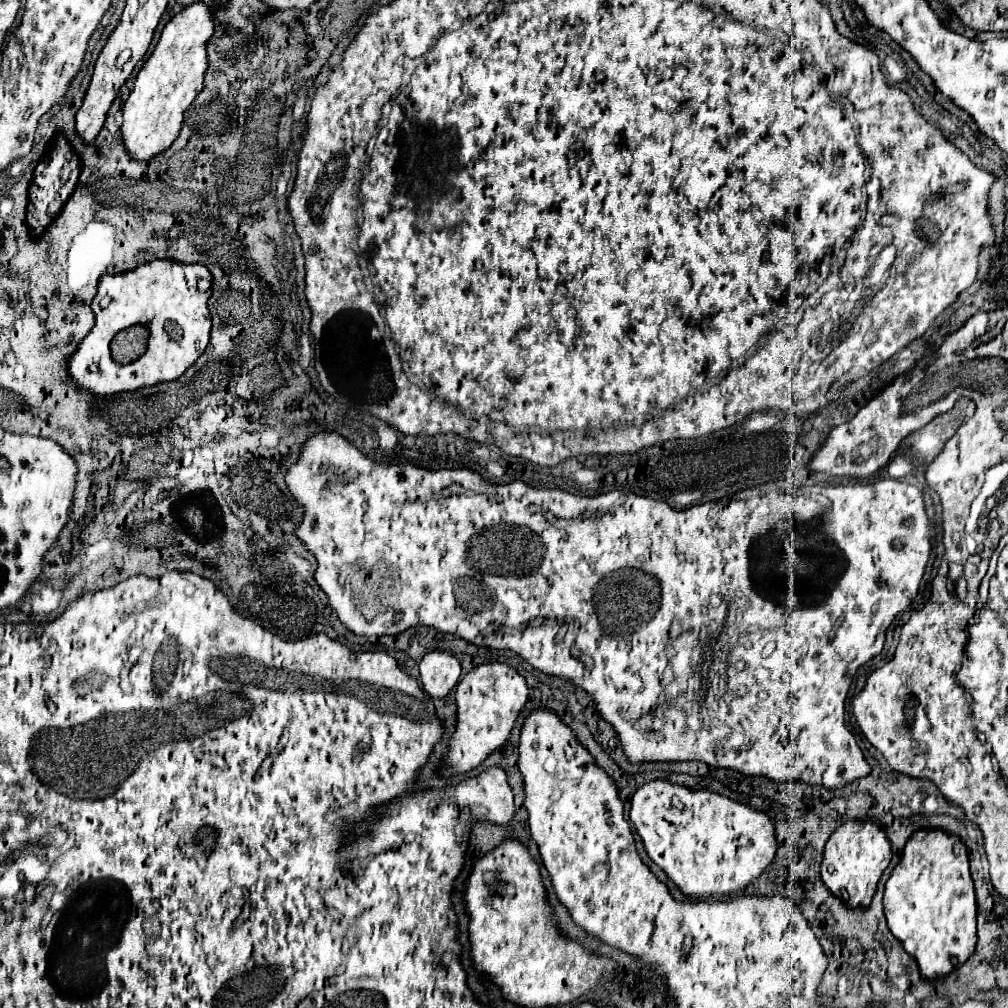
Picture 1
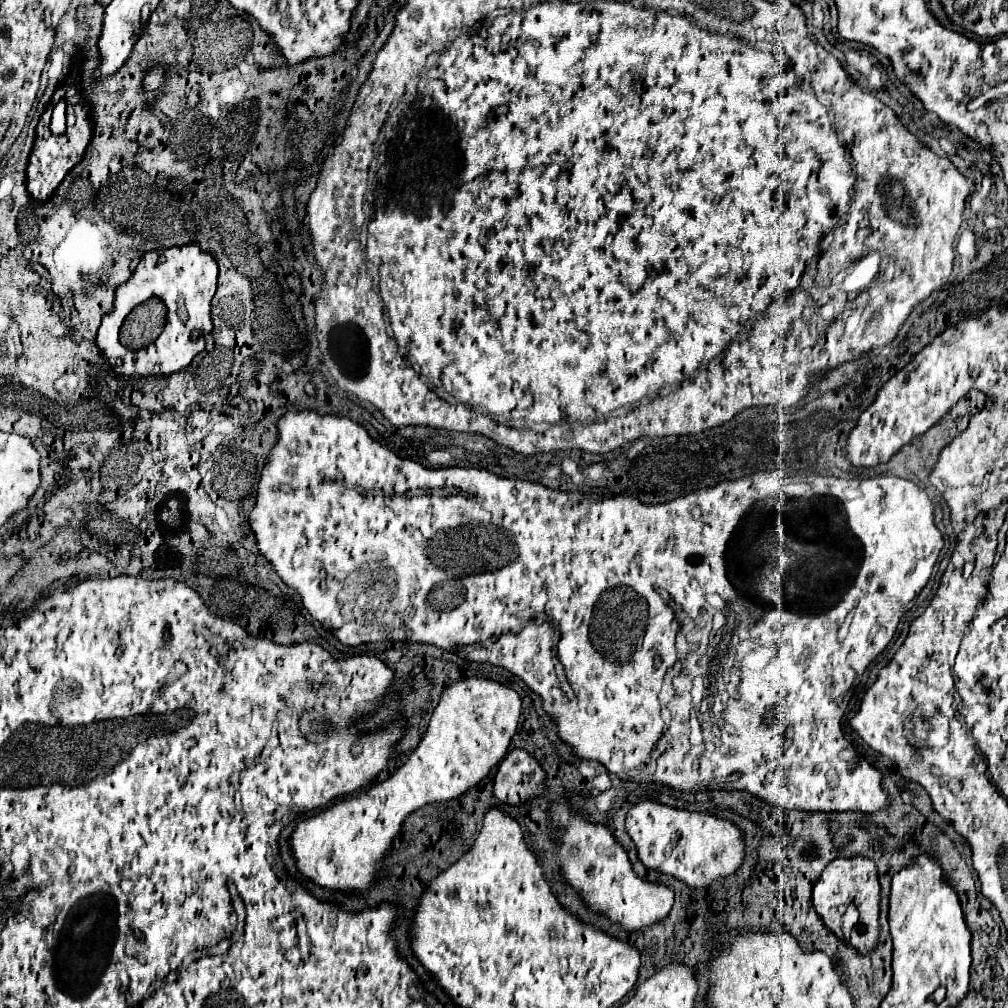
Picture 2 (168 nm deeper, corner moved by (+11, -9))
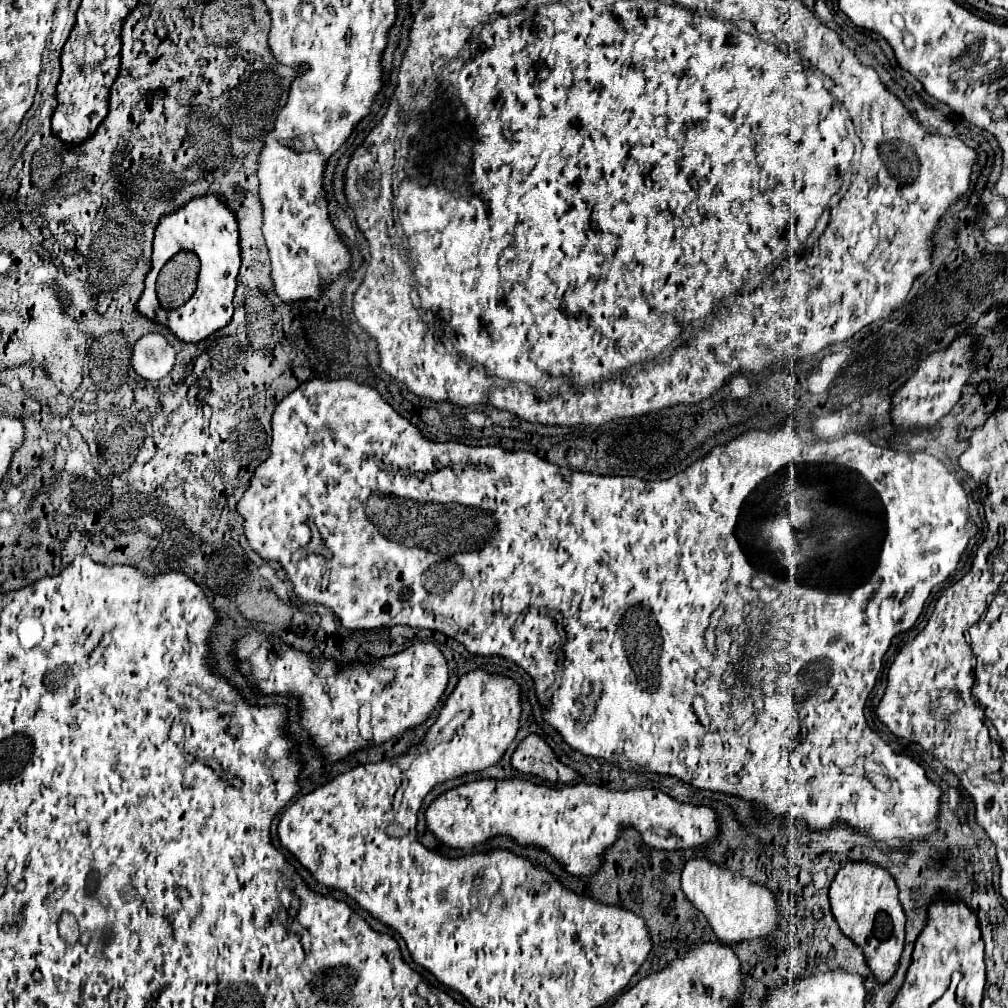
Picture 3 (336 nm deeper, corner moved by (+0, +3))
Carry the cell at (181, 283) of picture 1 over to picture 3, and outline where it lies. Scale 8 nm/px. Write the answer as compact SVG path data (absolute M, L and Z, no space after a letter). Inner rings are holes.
M204 194L198 198L188 200L182 208L162 214L156 226L154 238L154 256L152 256L152 270L146 278L146 288L142 300L138 300L138 312L154 318L156 310L160 308L156 296L156 276L162 266L182 248L190 248L202 262L198 274L198 288L192 298L180 306L170 310L168 326L170 330L184 342L200 342L206 336L214 334L216 330L224 328L232 320L232 298L236 290L236 276L240 268L240 244L238 244L238 222L236 214L228 208L220 194Z

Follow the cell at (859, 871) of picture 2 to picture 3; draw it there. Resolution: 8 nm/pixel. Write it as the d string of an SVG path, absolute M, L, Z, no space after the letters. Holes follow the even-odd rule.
M850 862L838 870L830 886L832 914L844 932L856 946L862 948L868 968L880 984L886 984L898 970L898 962L904 950L904 926L906 914L898 900L898 888L890 872L870 862Z

